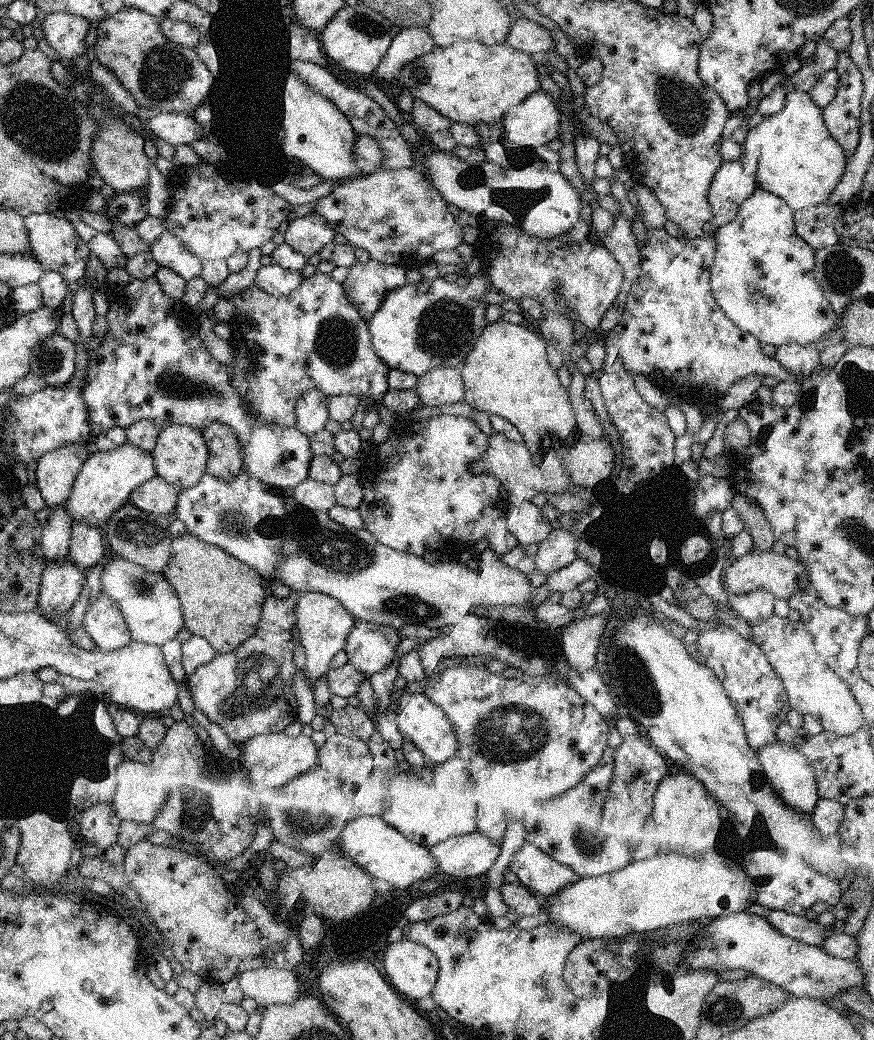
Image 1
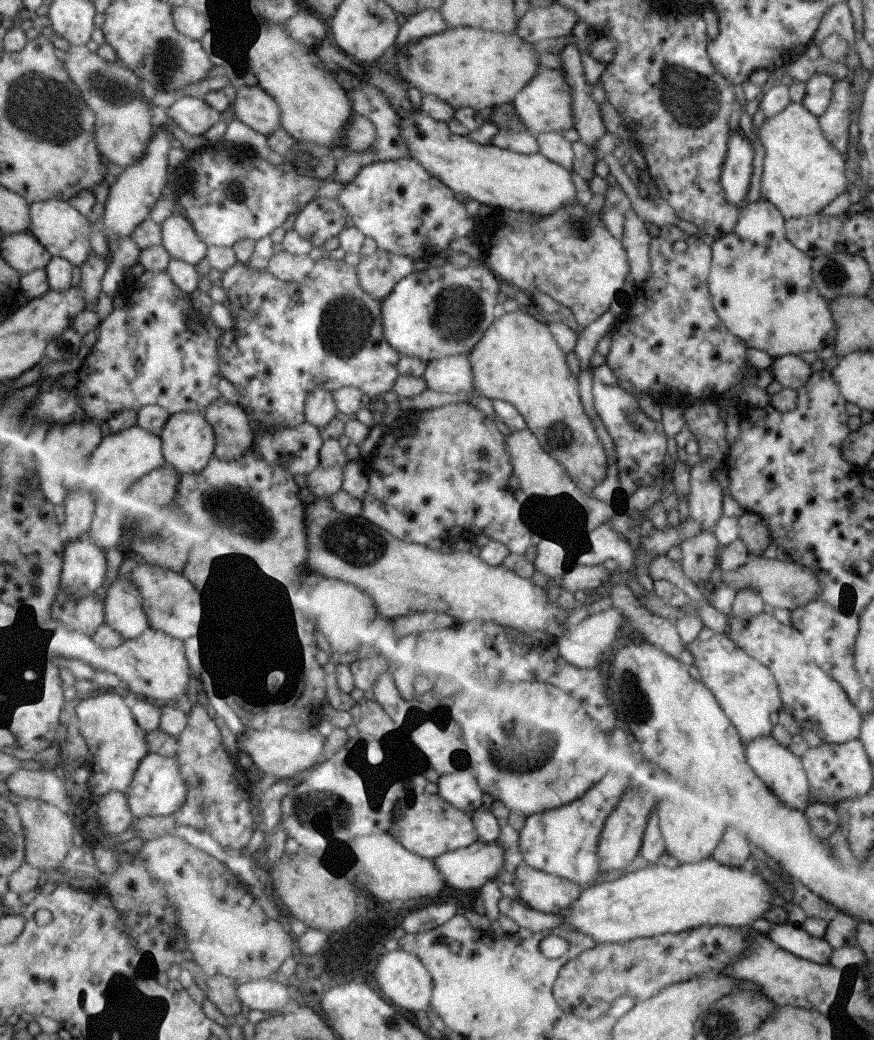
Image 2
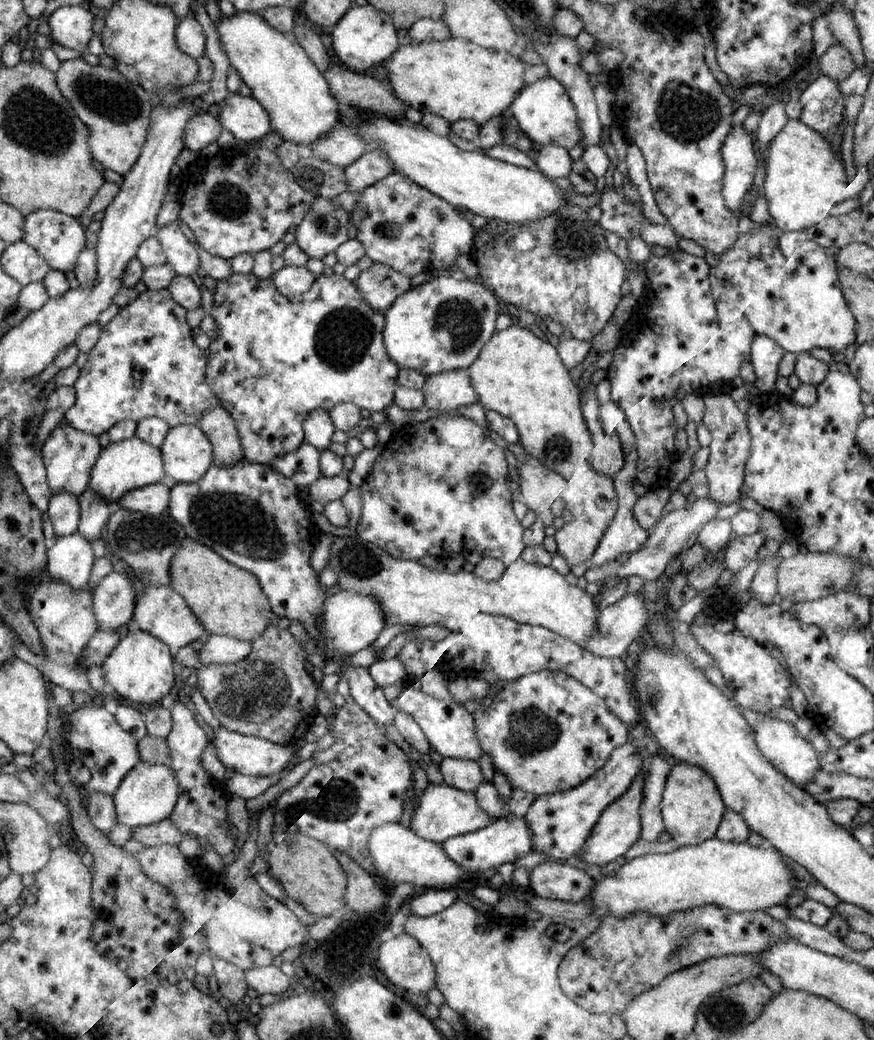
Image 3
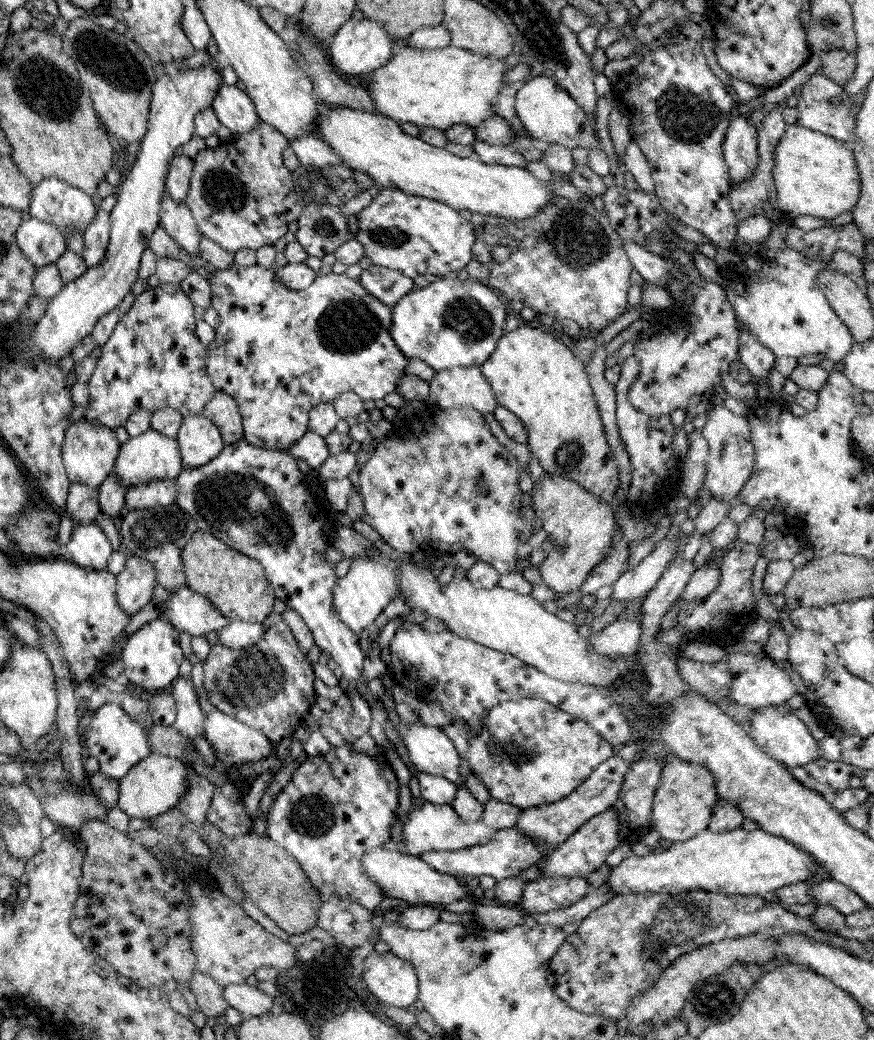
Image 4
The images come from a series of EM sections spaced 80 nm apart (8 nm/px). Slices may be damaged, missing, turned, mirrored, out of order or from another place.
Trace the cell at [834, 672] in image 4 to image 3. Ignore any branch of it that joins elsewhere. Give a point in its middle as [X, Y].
[837, 702]

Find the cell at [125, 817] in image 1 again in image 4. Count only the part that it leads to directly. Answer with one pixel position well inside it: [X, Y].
[156, 785]

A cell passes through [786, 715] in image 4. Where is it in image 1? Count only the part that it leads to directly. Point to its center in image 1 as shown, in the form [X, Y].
[791, 774]

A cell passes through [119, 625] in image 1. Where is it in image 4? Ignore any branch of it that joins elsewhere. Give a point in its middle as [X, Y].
[135, 585]

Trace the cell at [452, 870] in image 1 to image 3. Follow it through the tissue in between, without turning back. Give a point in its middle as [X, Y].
[479, 852]

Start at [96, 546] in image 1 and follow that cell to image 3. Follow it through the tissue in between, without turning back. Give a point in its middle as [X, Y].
[95, 511]

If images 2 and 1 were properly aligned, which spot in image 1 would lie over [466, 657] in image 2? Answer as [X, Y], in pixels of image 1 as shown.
[474, 648]

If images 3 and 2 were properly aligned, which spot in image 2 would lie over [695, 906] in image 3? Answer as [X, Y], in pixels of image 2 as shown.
[692, 920]

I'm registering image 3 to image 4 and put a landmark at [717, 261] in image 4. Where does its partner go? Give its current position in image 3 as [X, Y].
[712, 269]

